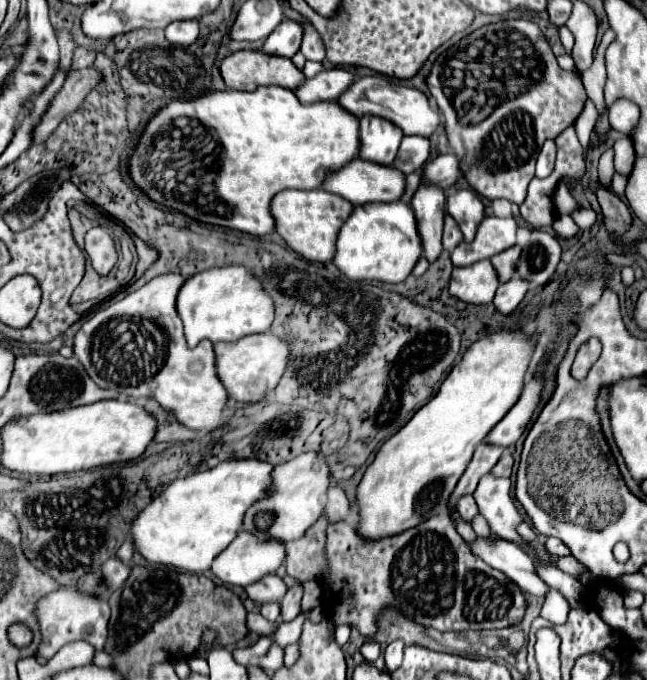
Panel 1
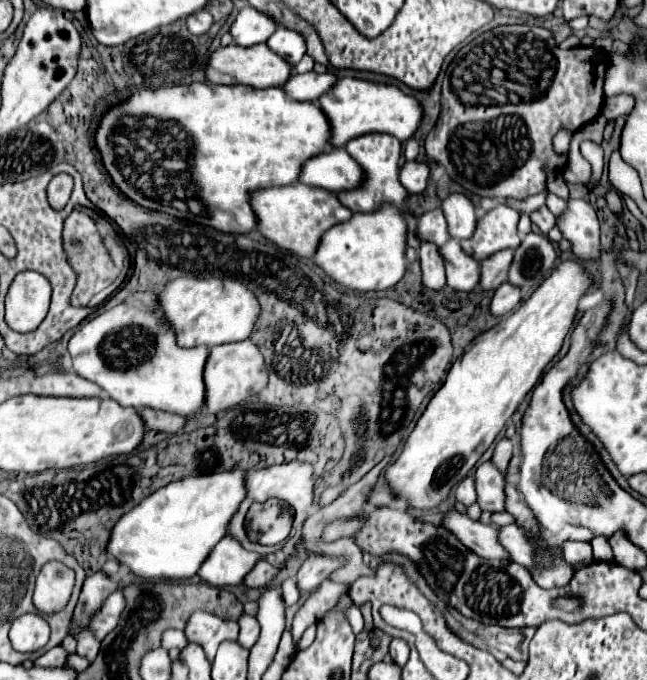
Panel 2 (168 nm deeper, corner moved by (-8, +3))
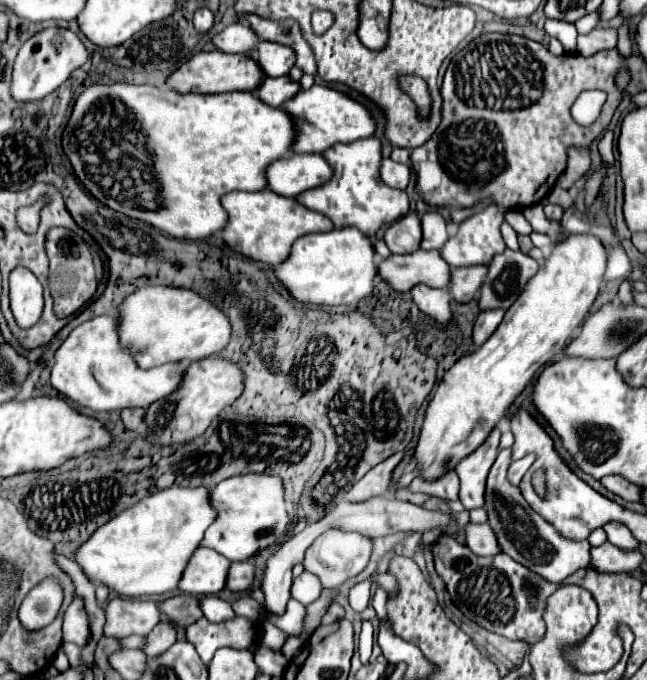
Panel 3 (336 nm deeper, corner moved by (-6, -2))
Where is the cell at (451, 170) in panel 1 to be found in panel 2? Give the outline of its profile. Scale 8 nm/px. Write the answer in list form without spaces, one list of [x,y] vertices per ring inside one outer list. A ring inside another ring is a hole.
[[[405,162],[401,168],[401,184],[409,194],[421,194],[429,184],[431,168],[427,162]]]

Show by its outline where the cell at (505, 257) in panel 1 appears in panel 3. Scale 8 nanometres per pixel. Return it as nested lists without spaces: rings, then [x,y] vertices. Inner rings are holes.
[[[483,265],[451,269],[449,291],[451,291],[453,299],[459,303],[469,303],[479,293],[479,285],[485,275],[487,275],[487,267],[483,267]]]

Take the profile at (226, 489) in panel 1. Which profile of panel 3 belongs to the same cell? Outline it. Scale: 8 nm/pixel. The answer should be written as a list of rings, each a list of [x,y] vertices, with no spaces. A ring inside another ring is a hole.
[[[169,487],[149,495],[133,507],[111,517],[75,551],[75,563],[93,581],[107,585],[119,597],[139,599],[175,591],[187,557],[199,547],[215,509],[207,501],[209,489]]]

